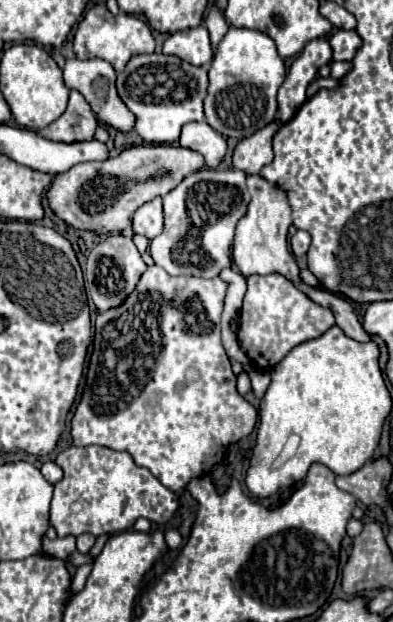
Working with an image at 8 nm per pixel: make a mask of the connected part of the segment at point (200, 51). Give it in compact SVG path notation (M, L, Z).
M206 26L186 28L182 32L172 34L164 42L164 54L174 54L194 66L204 66L212 60L212 46L208 38Z

